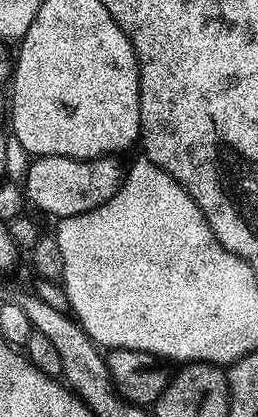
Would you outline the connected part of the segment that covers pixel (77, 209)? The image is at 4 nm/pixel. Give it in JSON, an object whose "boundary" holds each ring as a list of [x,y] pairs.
{"boundary":[[[114,156],[95,157],[91,161],[82,161],[72,157],[35,157],[28,164],[27,175],[22,178],[21,188],[26,200],[31,201],[43,213],[54,219],[81,215],[85,211],[93,211],[93,207],[101,207],[113,195],[117,195],[119,186],[123,184],[124,170]]]}

